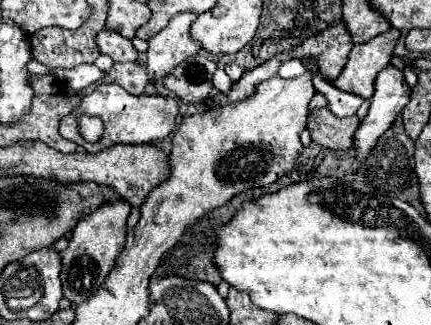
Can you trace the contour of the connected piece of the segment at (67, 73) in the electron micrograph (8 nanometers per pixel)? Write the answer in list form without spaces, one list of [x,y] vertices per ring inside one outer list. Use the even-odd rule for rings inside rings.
[[[80,64],[72,70],[64,70],[64,68],[56,68],[54,70],[56,78],[60,78],[62,82],[68,82],[68,86],[72,90],[84,90],[90,84],[96,84],[104,78],[104,72],[98,70],[94,64]]]

